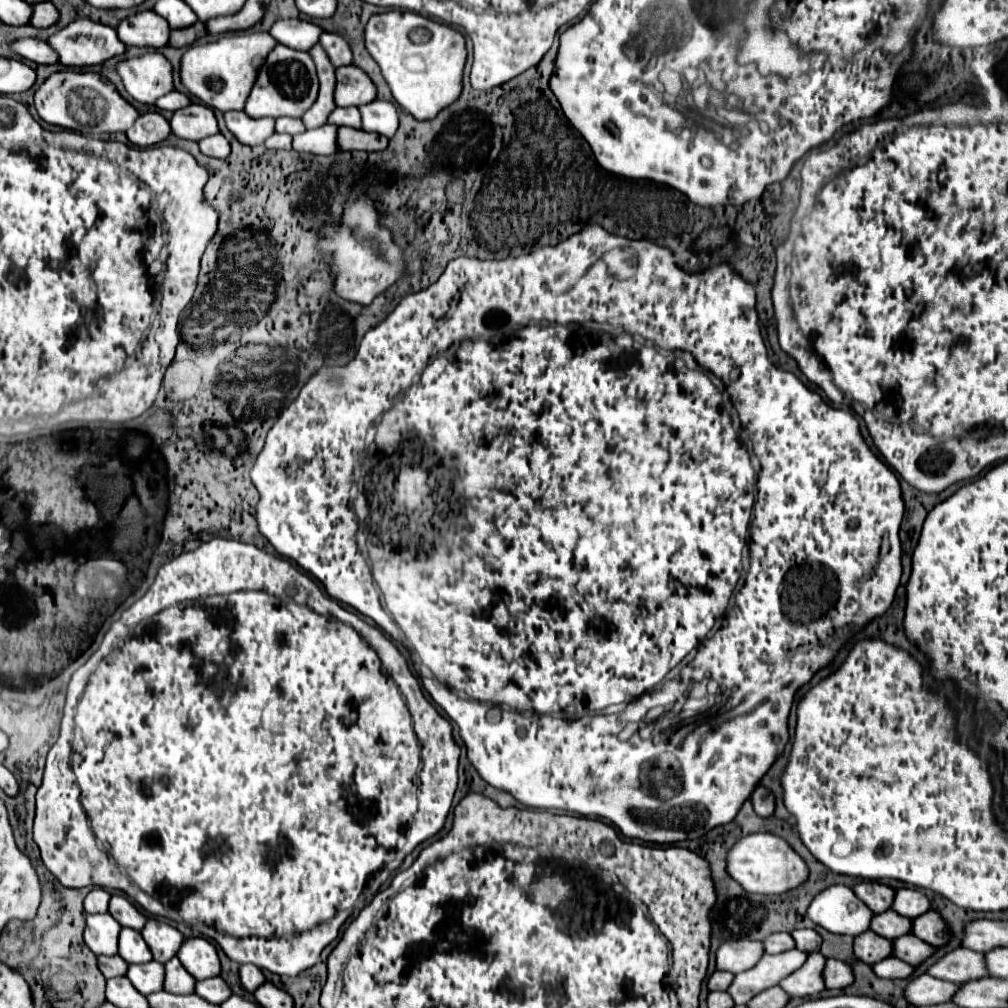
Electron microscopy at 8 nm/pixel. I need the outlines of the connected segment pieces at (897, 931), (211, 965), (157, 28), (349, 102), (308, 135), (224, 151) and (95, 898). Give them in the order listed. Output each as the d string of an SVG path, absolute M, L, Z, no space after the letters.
M885 911L881 915L875 915L871 921L871 931L885 939L897 939L907 933L911 933L911 919L895 913L895 911Z
M203 937L185 939L177 957L183 963L183 967L197 981L211 979L211 977L217 977L221 973L221 963L219 963L219 957L217 957L217 949L211 941L203 939Z
M141 11L121 21L117 27L119 39L129 47L163 49L169 43L171 27L155 11Z
M355 65L337 69L337 87L335 87L335 103L339 107L361 107L365 103L375 101L377 89L375 83L363 73L363 69Z
M323 125L293 137L293 149L299 153L315 153L315 155L331 155L337 153L337 127Z
M221 133L199 141L199 147L201 147L201 153L203 153L203 155L207 155L207 157L217 157L217 159L225 159L225 157L231 153L229 141L227 141Z
M93 889L85 897L85 911L87 913L107 913L109 899L111 899L111 895L105 889Z

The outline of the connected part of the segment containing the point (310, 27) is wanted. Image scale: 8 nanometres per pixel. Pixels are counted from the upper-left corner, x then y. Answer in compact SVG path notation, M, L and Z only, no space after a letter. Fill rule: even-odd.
M281 19L269 31L281 45L291 49L309 51L321 37L323 29L311 21L303 19Z

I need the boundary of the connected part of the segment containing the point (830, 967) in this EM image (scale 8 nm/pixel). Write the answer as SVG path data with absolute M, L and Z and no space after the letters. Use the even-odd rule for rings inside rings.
M827 959L823 977L825 977L827 989L845 989L853 981L851 965L843 963L843 961L837 961L837 959Z

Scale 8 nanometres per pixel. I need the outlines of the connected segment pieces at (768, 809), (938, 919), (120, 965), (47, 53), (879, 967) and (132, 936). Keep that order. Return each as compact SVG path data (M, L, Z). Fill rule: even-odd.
M757 787L753 797L751 797L751 801L753 801L753 807L755 807L757 815L761 815L761 817L771 817L773 815L773 811L775 811L775 797L773 797L773 793L769 789Z
M929 911L929 913L913 919L913 935L917 935L919 939L923 939L925 943L929 943L933 947L943 947L951 939L949 927L937 911Z
M115 955L115 957L99 957L99 969L105 975L105 979L123 977L127 973L127 963L119 955Z
M19 39L11 45L11 51L35 63L43 63L43 65L59 63L59 57L55 57L55 51L45 41L39 41L39 39Z
M887 957L879 963L875 963L873 969L883 979L909 979L915 973L915 967L907 965L905 961L897 959L897 957Z
M121 929L119 955L127 963L149 963L151 961L151 951L147 949L147 943L143 941L141 933L133 929Z

